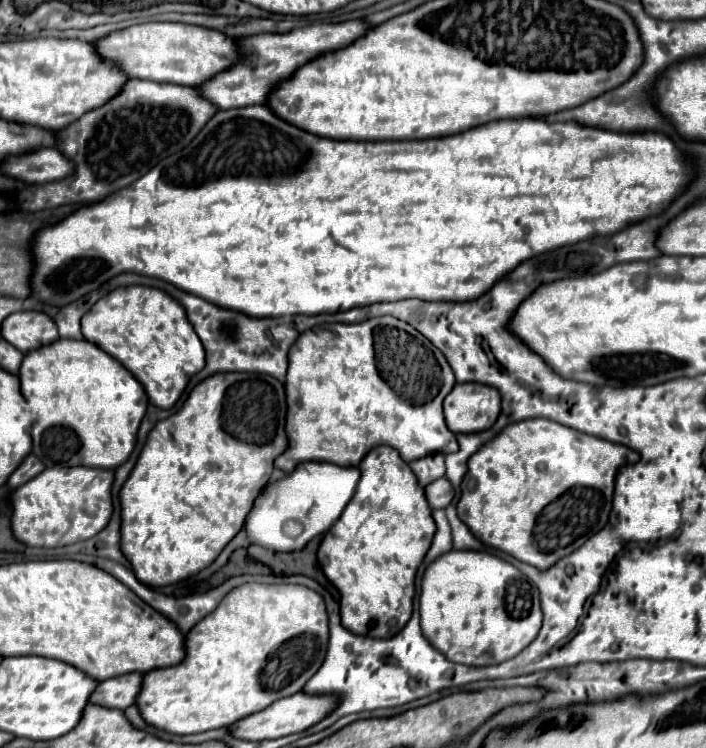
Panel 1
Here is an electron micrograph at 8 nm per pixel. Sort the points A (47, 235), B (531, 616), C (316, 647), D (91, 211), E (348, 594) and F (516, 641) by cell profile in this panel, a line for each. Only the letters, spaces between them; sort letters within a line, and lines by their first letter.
A D
B F
C
E

